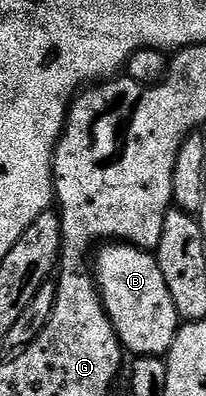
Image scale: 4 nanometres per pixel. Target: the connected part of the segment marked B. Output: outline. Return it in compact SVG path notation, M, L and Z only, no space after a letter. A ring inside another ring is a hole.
M119 242L103 246L101 250L97 252L98 260L95 263L93 260L92 274L118 340L129 354L131 351L131 356L166 356L178 332L180 320L157 258L151 252Z

